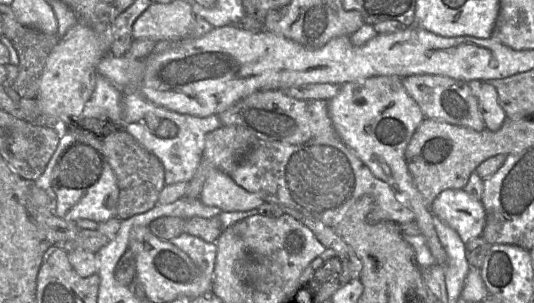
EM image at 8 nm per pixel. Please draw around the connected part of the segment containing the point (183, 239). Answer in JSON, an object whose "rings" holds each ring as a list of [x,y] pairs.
{"rings":[[[182,233],[169,242],[185,252],[199,267],[203,275],[212,281],[215,271],[217,245],[205,242],[187,233]]]}

